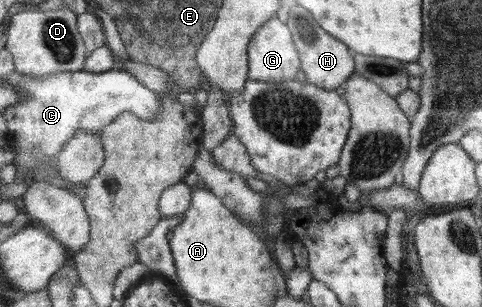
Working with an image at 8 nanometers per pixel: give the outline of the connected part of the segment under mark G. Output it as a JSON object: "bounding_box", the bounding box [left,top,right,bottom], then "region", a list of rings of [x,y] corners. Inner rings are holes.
{"bounding_box":[248,17,301,82],"region":[[[273,17],[253,34],[248,47],[248,79],[260,82],[285,82],[296,79],[301,61],[291,31],[280,19]]]}

